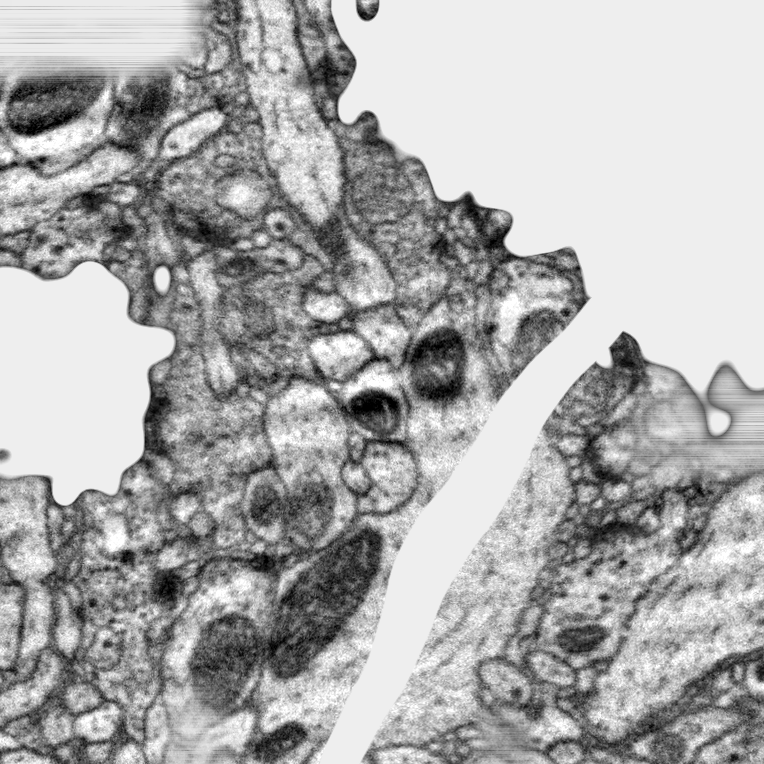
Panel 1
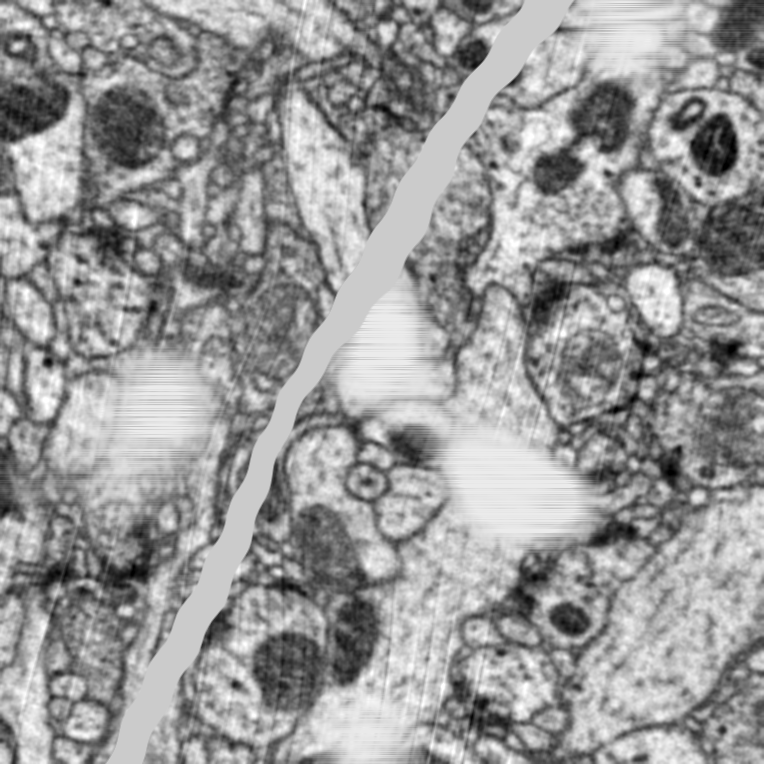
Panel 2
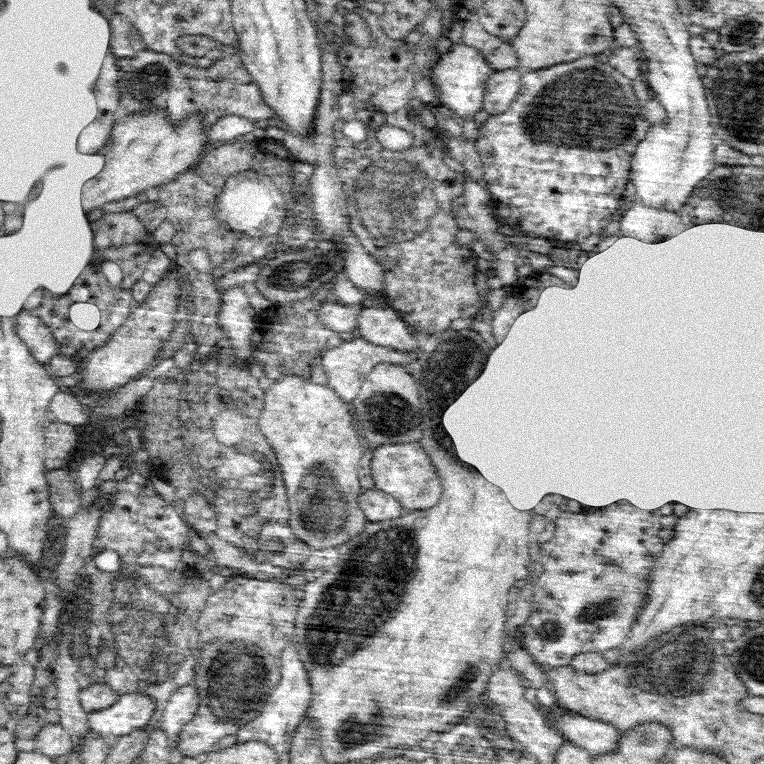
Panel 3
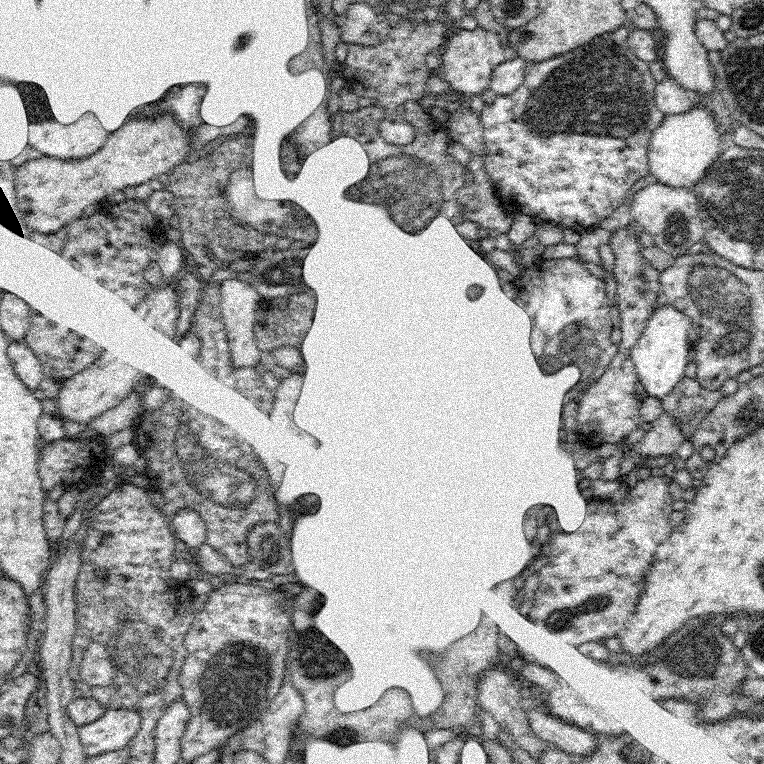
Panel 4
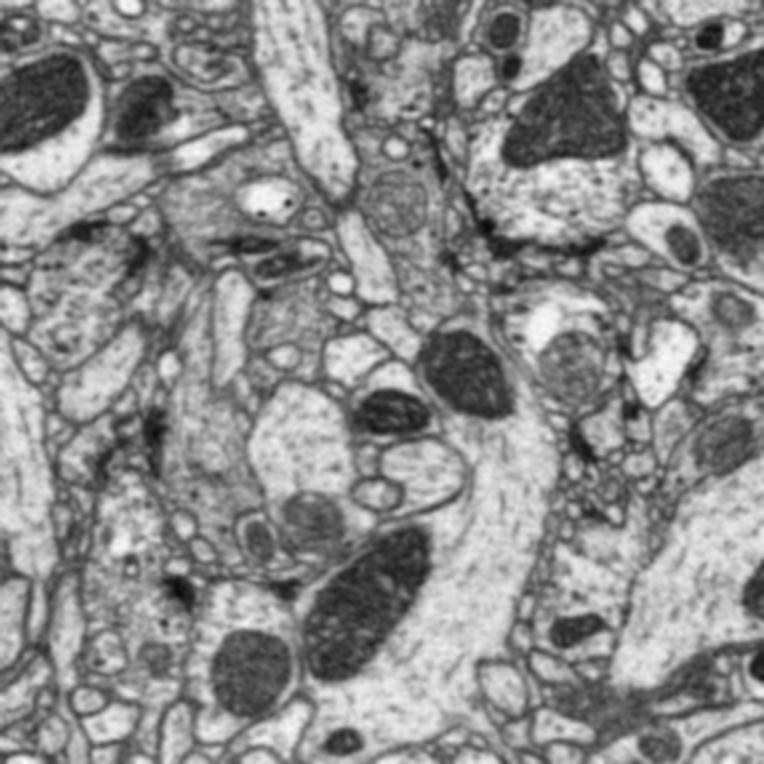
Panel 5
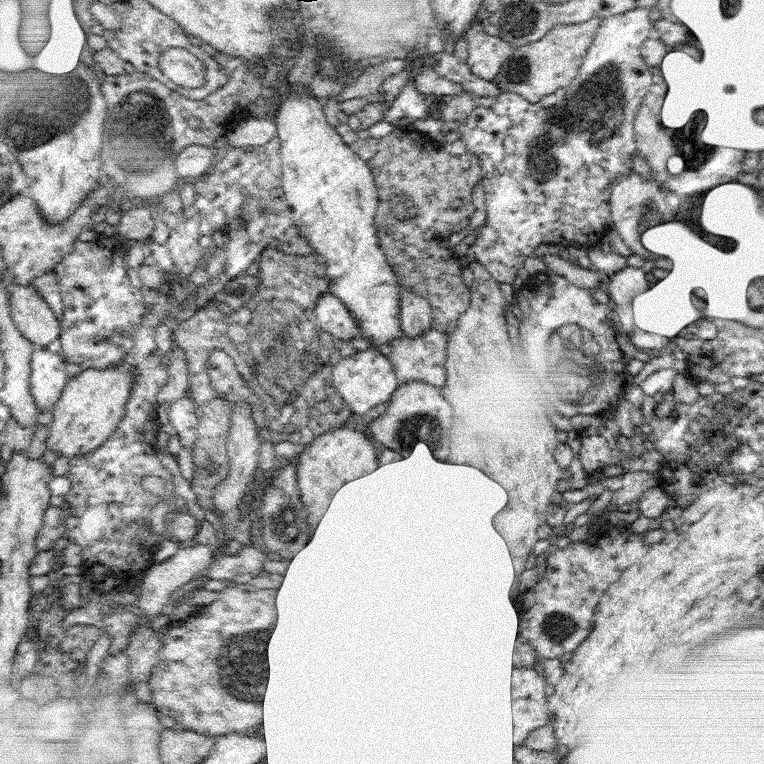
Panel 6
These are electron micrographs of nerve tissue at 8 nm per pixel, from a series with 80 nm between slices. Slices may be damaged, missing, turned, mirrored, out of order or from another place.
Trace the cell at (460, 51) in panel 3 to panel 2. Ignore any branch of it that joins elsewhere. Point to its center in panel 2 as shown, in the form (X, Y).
(449, 30)

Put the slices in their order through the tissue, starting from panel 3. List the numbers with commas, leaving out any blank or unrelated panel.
3, 4, 5, 1, 6, 2

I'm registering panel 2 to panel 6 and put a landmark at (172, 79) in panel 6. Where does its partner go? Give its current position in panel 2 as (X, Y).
(156, 63)

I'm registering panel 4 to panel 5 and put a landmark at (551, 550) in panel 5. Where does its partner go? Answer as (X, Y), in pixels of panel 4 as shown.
(545, 543)

